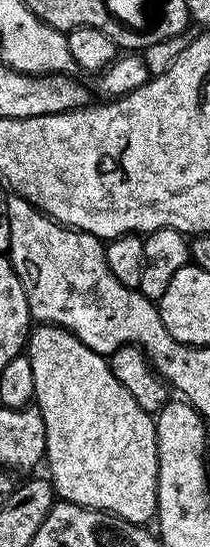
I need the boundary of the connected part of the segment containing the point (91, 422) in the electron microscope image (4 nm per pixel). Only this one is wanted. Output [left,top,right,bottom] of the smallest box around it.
[25,324,157,526]

